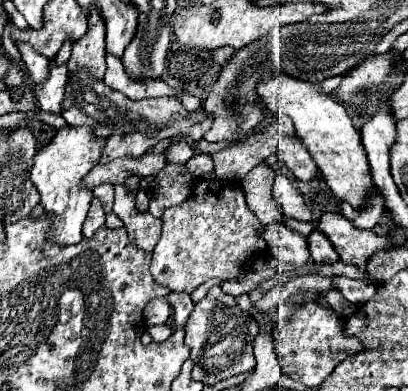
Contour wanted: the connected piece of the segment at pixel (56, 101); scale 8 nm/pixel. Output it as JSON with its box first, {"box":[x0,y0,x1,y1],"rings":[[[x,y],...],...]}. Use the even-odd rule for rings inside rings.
{"box":[36,63,68,115],"rings":[[[50,63],[50,77],[36,87],[36,97],[40,103],[40,109],[44,113],[54,113],[60,115],[62,111],[62,101],[64,101],[64,87],[66,87],[68,71],[66,65],[54,65]]]}

